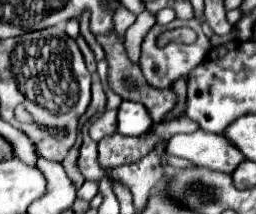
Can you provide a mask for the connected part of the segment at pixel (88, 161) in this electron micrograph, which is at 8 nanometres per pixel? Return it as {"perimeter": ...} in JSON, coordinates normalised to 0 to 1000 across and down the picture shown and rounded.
{"perimeter":[[[344,570],[320,598],[324,664],[316,701],[309,701],[309,738],[301,738],[301,776],[316,794],[316,813],[332,822],[332,841],[379,841],[402,822],[402,794],[387,785],[379,757],[379,664],[363,664],[348,645]]]}

